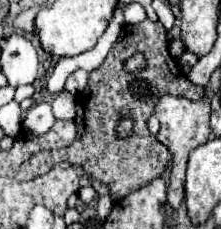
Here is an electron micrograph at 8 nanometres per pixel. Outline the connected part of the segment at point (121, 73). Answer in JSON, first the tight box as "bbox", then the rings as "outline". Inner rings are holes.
{"bbox":[17,19,205,203],"outline":[[[145,19],[143,23],[137,25],[125,25],[103,65],[91,73],[87,87],[77,95],[77,105],[81,109],[75,119],[77,139],[65,149],[37,153],[19,167],[17,177],[19,181],[29,181],[33,177],[45,175],[53,165],[67,161],[71,165],[81,165],[89,177],[109,185],[111,199],[117,203],[125,195],[161,177],[165,165],[171,159],[171,153],[147,129],[147,119],[153,115],[157,101],[163,95],[181,95],[197,101],[199,97],[203,97],[203,93],[205,93],[203,87],[193,85],[185,75],[181,75],[177,61],[169,55],[167,35],[159,21],[153,23]],[[135,53],[143,53],[147,65],[143,71],[127,73],[125,61],[131,59]],[[113,109],[125,111],[135,121],[135,131],[129,139],[117,139],[115,135],[117,121],[113,121]]]}

